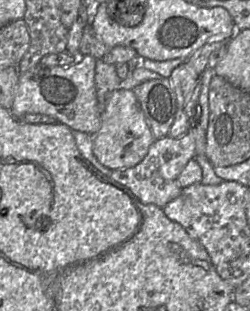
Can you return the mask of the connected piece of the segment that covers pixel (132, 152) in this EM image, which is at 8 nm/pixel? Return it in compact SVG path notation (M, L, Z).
M119 89L110 92L101 112L100 129L93 136L93 153L109 169L127 169L136 166L146 156L155 137L146 122L133 90Z

